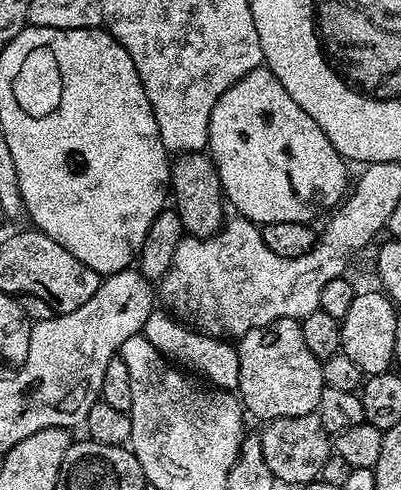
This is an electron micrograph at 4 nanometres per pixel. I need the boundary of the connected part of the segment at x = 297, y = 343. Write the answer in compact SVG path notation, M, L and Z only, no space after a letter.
M281 318L267 326L252 328L243 338L237 339L236 349L240 360L240 376L237 393L245 413L254 418L262 418L263 423L271 422L284 416L304 416L317 411L320 392L322 391L322 363L304 344L302 324L296 318Z

